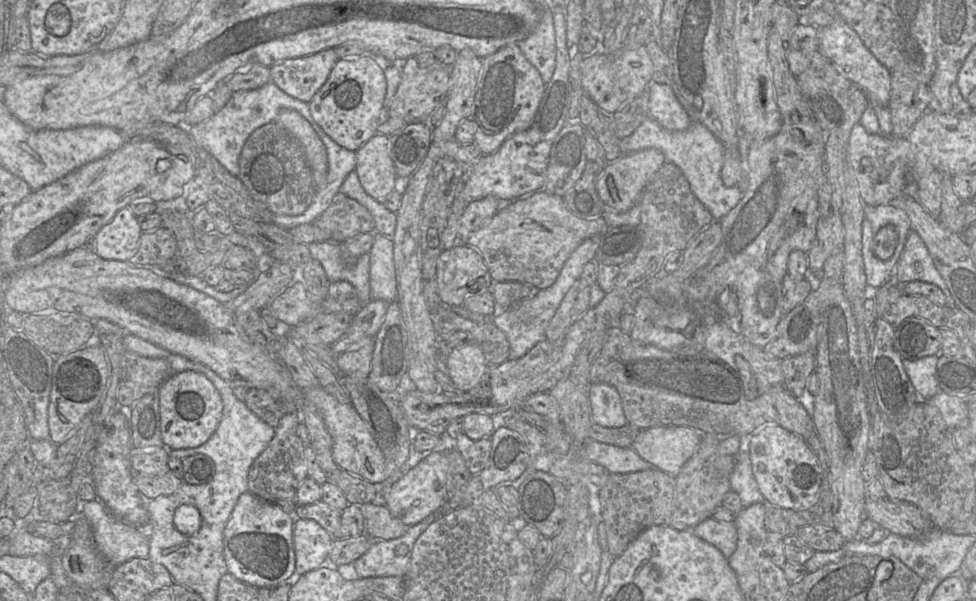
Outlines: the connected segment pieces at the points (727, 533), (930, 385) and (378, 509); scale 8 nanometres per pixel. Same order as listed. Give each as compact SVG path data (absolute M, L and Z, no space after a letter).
M708 518L690 530L694 535L716 547L726 559L737 547L737 530L733 522Z
M937 355L918 360L902 359L905 372L921 400L927 401L940 392L936 379L937 362Z
M380 501L360 505L365 534L371 540L391 540L402 536L407 526L393 517Z

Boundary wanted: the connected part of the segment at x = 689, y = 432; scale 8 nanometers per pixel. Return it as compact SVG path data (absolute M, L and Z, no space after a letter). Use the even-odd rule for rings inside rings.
M690 427L640 430L631 448L655 468L676 478L698 450L702 434Z

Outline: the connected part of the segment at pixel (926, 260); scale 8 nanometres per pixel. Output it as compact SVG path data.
M913 230L908 234L904 249L896 263L893 280L904 285L911 281L922 281L936 285L944 293L947 306L956 307L951 293L937 270L928 248Z

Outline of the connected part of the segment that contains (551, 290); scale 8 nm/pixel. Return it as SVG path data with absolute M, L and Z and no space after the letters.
M595 235L584 240L565 262L555 283L542 290L534 290L533 295L522 299L507 309L499 309L490 318L491 322L507 337L510 345L509 358L516 360L527 354L537 343L546 339L546 329L571 286L580 278L584 266L594 261L596 250L603 235Z

